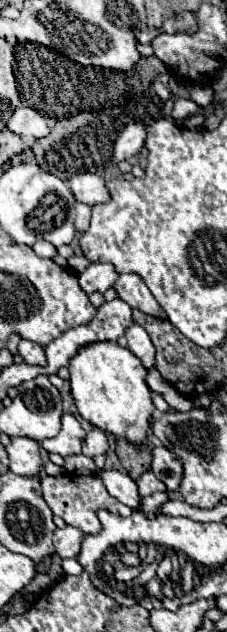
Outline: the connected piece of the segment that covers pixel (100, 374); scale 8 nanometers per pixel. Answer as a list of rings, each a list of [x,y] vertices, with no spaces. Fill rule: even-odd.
[[[95,342],[81,348],[77,356],[71,358],[69,372],[71,394],[79,414],[103,432],[145,448],[155,406],[151,400],[151,390],[145,382],[147,370],[141,360],[117,342]]]

